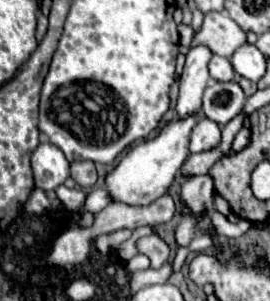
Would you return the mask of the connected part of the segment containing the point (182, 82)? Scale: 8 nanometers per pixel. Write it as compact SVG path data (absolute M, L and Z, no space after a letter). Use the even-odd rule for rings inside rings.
M195 45L187 53L187 63L183 75L179 79L179 101L177 113L179 117L195 115L201 109L201 97L209 81L209 59L213 57L207 45Z

